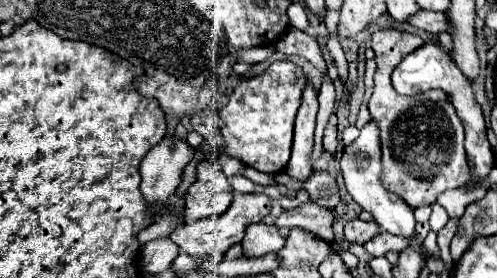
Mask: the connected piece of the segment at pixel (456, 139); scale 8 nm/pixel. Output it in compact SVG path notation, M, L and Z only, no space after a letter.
M380 29L372 35L372 49L376 53L374 93L370 97L370 115L380 127L382 145L382 183L390 193L402 197L410 207L430 205L440 193L468 183L468 161L464 155L464 127L458 119L448 95L432 89L418 97L400 97L390 83L394 67L408 51L418 49L424 41L406 31Z

